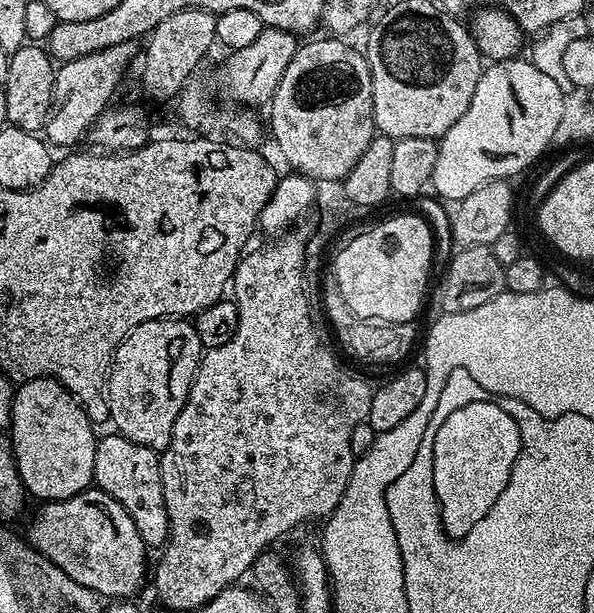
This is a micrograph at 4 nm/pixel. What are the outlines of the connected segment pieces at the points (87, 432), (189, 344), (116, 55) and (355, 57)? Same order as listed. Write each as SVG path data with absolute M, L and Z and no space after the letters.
M48 376L23 381L14 392L10 443L25 493L47 502L85 492L93 483L98 436L92 431L92 419L58 381Z
M165 318L163 320L147 320L142 326L134 326L126 338L116 348L112 359L112 368L108 372L108 415L110 424L119 435L130 438L130 442L138 442L138 446L154 449L157 454L170 446L170 434L174 430L174 422L178 422L178 414L190 394L190 386L196 377L200 365L202 347L200 348L200 332L188 318Z
M131 40L130 42L122 42L118 46L106 46L104 50L98 50L94 54L86 54L86 58L74 58L73 60L65 60L63 63L59 65L59 67L56 68L56 77L54 78L54 94L52 95L52 105L50 106L50 114L46 118L46 122L44 123L43 129L42 129L42 136L45 141L49 145L55 146L57 149L60 148L68 148L71 149L73 146L71 144L76 144L79 142L80 139L87 137L89 135L90 129L93 124L95 124L96 119L102 115L103 112L106 111L106 109L109 107L110 101L108 99L111 98L112 95L116 92L116 86L119 84L120 79L124 76L124 71L128 68L128 63L131 62L132 59L137 59L138 56L138 48L136 52L136 47L138 47L137 41Z
M343 39L312 40L309 44L301 43L296 49L294 58L290 58L290 66L286 66L286 74L282 74L282 82L278 82L276 93L270 101L272 108L272 136L289 164L289 169L299 175L308 177L313 182L320 180L343 181L350 170L354 170L354 162L362 158L366 146L370 146L372 137L377 135L374 122L374 98L370 82L370 66L368 57L363 51L343 44Z

